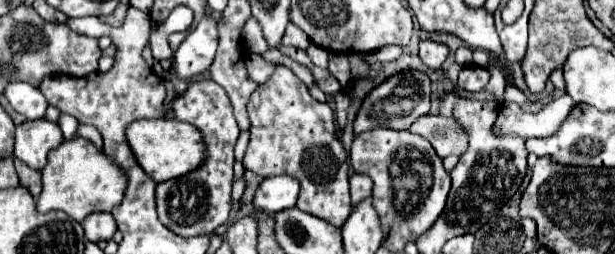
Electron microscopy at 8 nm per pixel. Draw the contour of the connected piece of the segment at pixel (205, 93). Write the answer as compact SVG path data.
M210 77L192 83L184 93L176 93L172 101L172 115L178 121L196 125L206 145L206 157L202 165L186 173L186 177L176 177L156 185L158 219L162 221L162 225L172 229L180 237L210 235L216 231L216 227L228 221L232 209L232 193L230 193L234 181L232 163L234 163L234 145L240 135L240 129L232 115L226 91Z

